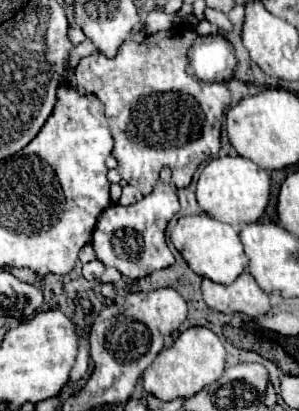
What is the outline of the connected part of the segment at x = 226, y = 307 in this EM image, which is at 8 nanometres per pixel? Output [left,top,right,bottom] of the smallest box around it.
[201,272,269,318]

